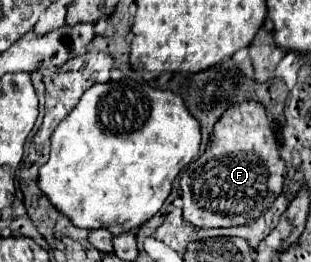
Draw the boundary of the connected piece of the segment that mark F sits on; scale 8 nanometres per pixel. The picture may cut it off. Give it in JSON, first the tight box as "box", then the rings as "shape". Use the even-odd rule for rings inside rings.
{"box":[181,103,287,229],"shape":[[[235,103],[215,123],[205,153],[181,173],[183,217],[205,229],[251,223],[281,195],[285,175],[287,167],[263,103]]]}

